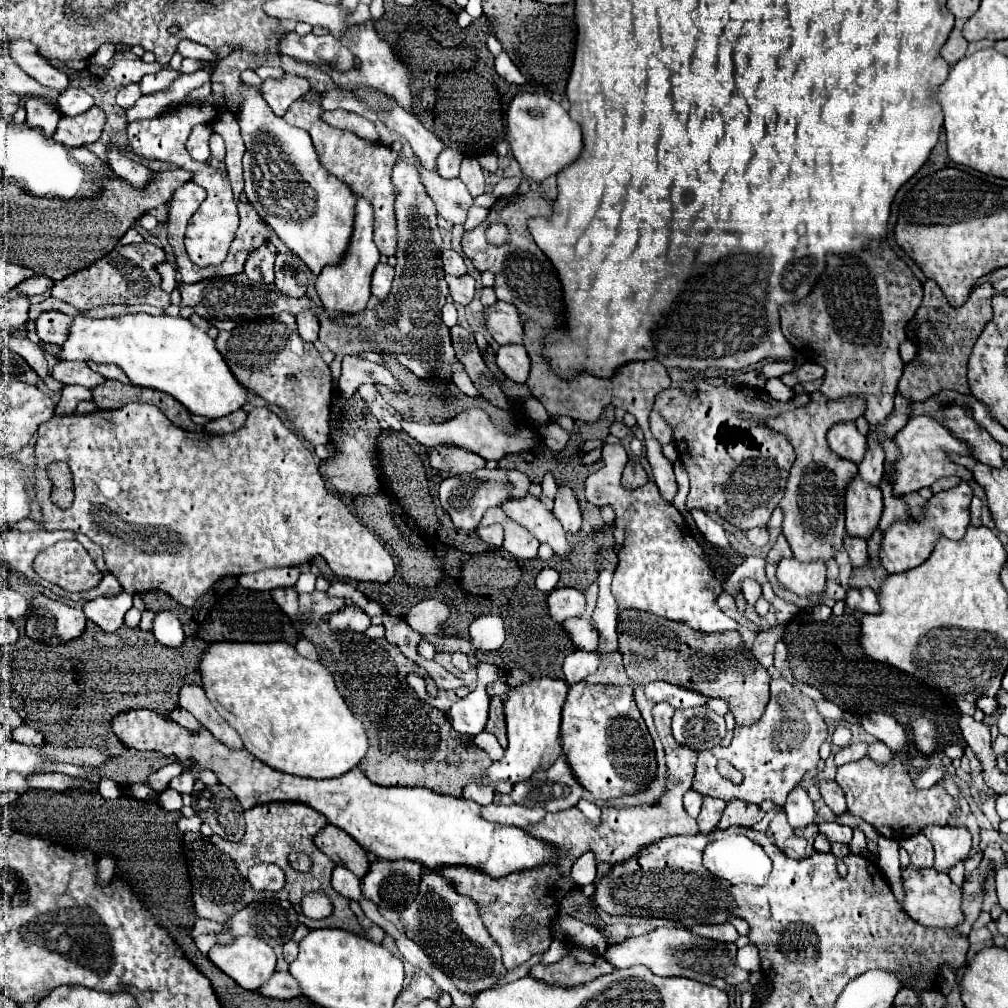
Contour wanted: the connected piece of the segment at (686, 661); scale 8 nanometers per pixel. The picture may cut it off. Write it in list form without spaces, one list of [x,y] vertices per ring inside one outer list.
[[[620,611],[618,641],[626,673],[634,683],[646,685],[662,679],[708,697],[726,699],[736,725],[752,725],[760,721],[760,715],[768,705],[770,673],[756,661],[738,631],[708,635],[684,623],[660,619],[658,615],[644,615],[642,611]]]

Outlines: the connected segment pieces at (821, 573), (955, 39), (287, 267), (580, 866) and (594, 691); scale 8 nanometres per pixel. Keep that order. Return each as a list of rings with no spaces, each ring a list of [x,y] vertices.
[[[782,559],[778,563],[778,581],[800,597],[810,597],[826,589],[824,563],[800,563],[798,559]]]
[[[954,29],[948,37],[948,41],[944,43],[944,47],[940,49],[942,53],[942,59],[952,67],[956,61],[960,61],[966,53],[966,47],[968,47],[968,41],[962,37],[962,31]]]
[[[276,253],[274,285],[282,295],[300,297],[306,293],[306,265],[292,253]]]
[[[584,853],[572,867],[572,879],[574,883],[586,887],[592,885],[596,879],[596,861],[592,853]]]
[[[576,683],[570,687],[562,709],[562,751],[570,761],[572,773],[580,779],[580,785],[592,793],[594,799],[610,801],[622,795],[632,795],[646,787],[656,773],[656,753],[652,737],[634,701],[634,691],[630,685],[590,685]]]

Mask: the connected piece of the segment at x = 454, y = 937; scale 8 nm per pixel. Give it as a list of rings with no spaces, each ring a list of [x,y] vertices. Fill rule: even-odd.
[[[422,875],[418,897],[402,913],[402,923],[406,927],[406,937],[412,939],[464,993],[476,995],[488,987],[494,987],[506,975],[500,947],[480,921],[476,903],[458,895],[454,887],[440,875]]]

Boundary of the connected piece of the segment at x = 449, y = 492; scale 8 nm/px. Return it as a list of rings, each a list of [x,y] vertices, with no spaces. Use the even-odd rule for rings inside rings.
[[[484,467],[484,469],[476,469],[474,473],[464,473],[464,475],[444,479],[440,483],[438,493],[440,493],[440,505],[450,515],[452,523],[458,529],[474,531],[486,509],[498,507],[506,499],[512,499],[512,497],[524,497],[528,493],[528,487],[530,487],[530,479],[526,473],[520,473],[514,469],[492,469],[490,471]]]

